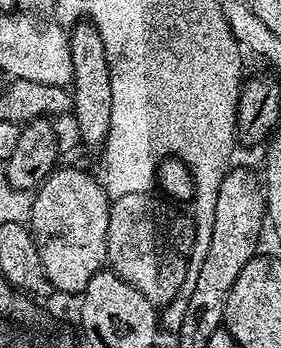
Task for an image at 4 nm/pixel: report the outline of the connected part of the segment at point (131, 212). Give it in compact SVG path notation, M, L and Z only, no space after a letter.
M134 192L128 193L126 195L120 195L115 197L108 209L108 220L107 220L107 250L105 259L109 269L115 273L116 276L120 276L128 284L131 284L136 289L139 290L142 295L147 298L149 303L153 306L162 308L162 305L168 303L178 292L178 286L181 284L182 280L186 276L186 262L182 254L182 236L180 234L180 228L174 218L173 212L170 210L169 206L166 204L161 197L152 196L153 193L150 192Z

